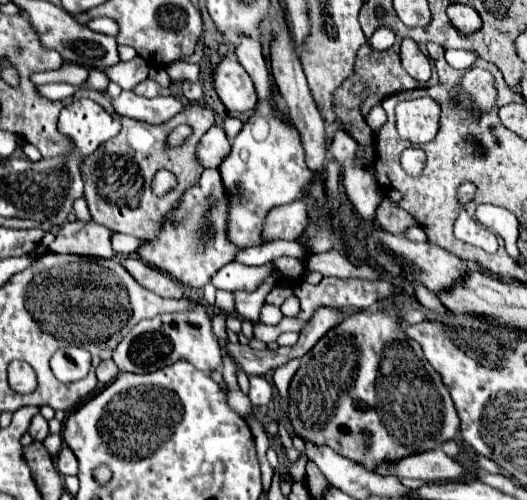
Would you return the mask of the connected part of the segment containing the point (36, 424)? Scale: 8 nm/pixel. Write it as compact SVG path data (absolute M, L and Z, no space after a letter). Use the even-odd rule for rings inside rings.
M36 415L36 417L30 421L28 433L30 433L30 437L32 437L32 439L44 441L44 437L48 435L48 421L46 421L42 415Z

